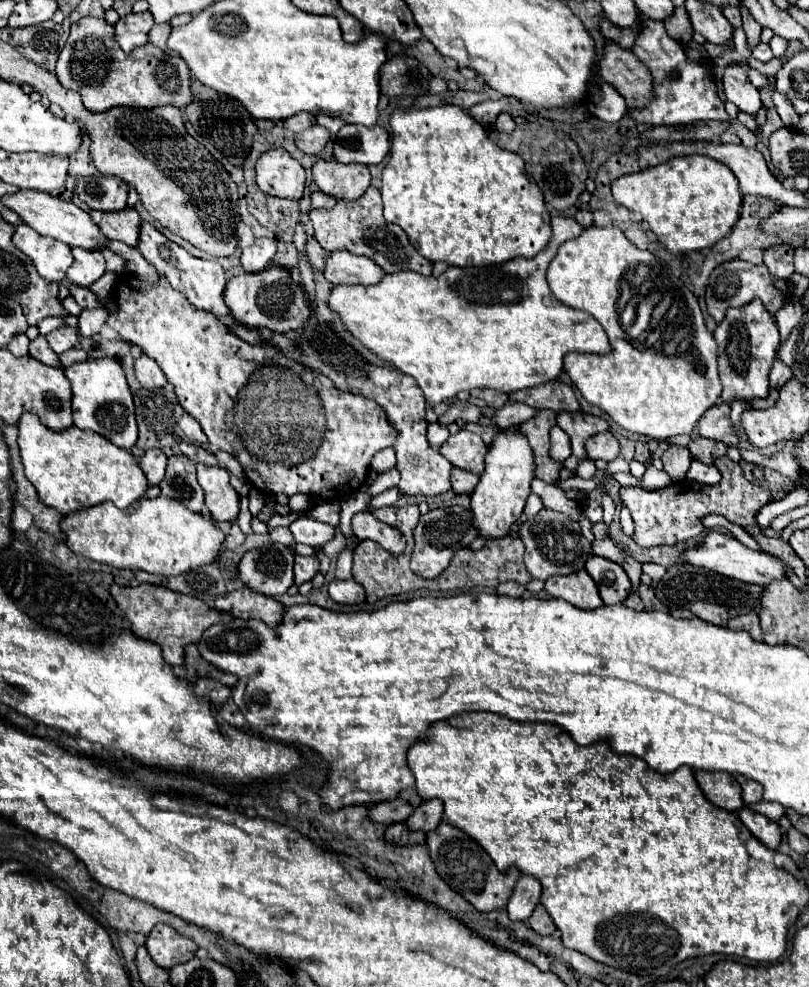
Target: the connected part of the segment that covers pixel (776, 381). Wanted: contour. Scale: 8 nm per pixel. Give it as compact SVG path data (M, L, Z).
M776 360L776 362L772 364L772 370L770 370L770 388L776 388L776 390L778 390L778 388L780 388L786 380L790 380L790 378L792 378L790 368L788 368L788 366L784 368L784 364Z

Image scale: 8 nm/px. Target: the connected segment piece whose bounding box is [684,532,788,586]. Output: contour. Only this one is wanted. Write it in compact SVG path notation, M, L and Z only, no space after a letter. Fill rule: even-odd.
M710 532L704 538L702 546L698 546L696 550L688 550L684 554L684 560L694 564L694 566L702 566L702 568L708 568L708 570L712 570L716 574L736 578L736 580L748 582L748 584L760 582L762 586L766 586L766 584L770 584L770 582L774 582L778 578L788 578L784 562L780 558L774 558L772 554L766 554L766 552L750 550L742 542L738 542L734 536L726 536L726 534L720 534L720 532Z

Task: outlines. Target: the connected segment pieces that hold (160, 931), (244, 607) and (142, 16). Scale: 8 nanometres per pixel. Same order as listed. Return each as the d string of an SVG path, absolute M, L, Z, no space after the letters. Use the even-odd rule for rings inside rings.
M156 924L146 938L146 950L158 966L168 970L194 958L198 946L192 940L180 936L174 928L166 924Z
M248 588L214 598L214 608L242 620L256 618L266 622L268 626L278 626L278 622L282 622L284 612L284 606L278 600L262 596L258 592L250 592Z
M150 12L128 14L116 22L116 42L122 50L132 52L138 46L148 44L148 32L154 26Z

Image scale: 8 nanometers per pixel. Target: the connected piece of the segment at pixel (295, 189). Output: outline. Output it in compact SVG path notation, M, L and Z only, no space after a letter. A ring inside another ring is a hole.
M270 148L256 160L256 182L266 194L298 200L304 190L304 168L284 148Z

